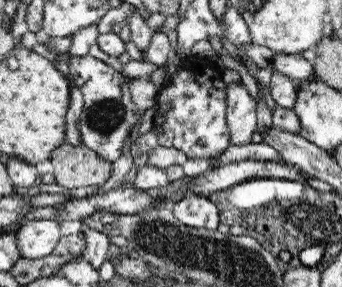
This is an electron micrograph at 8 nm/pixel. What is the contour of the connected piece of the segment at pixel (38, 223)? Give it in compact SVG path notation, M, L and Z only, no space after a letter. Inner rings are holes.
M31 219L25 222L16 231L21 255L33 259L49 255L63 237L60 224L56 219Z

